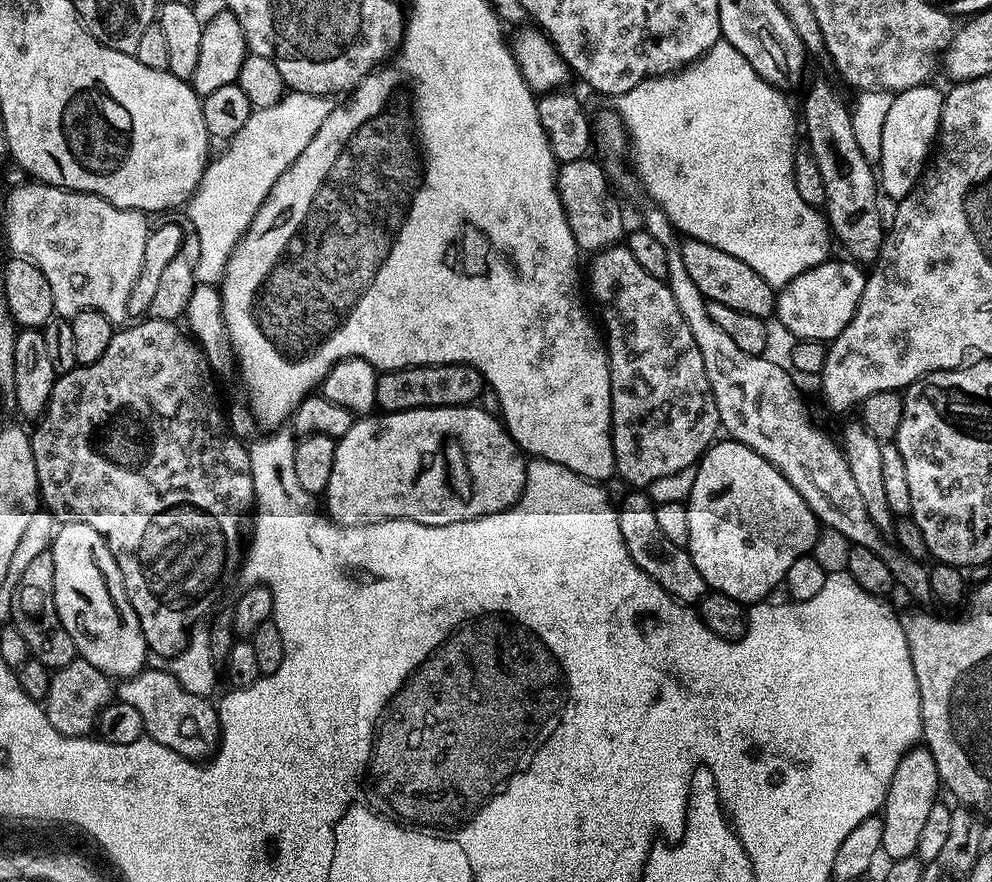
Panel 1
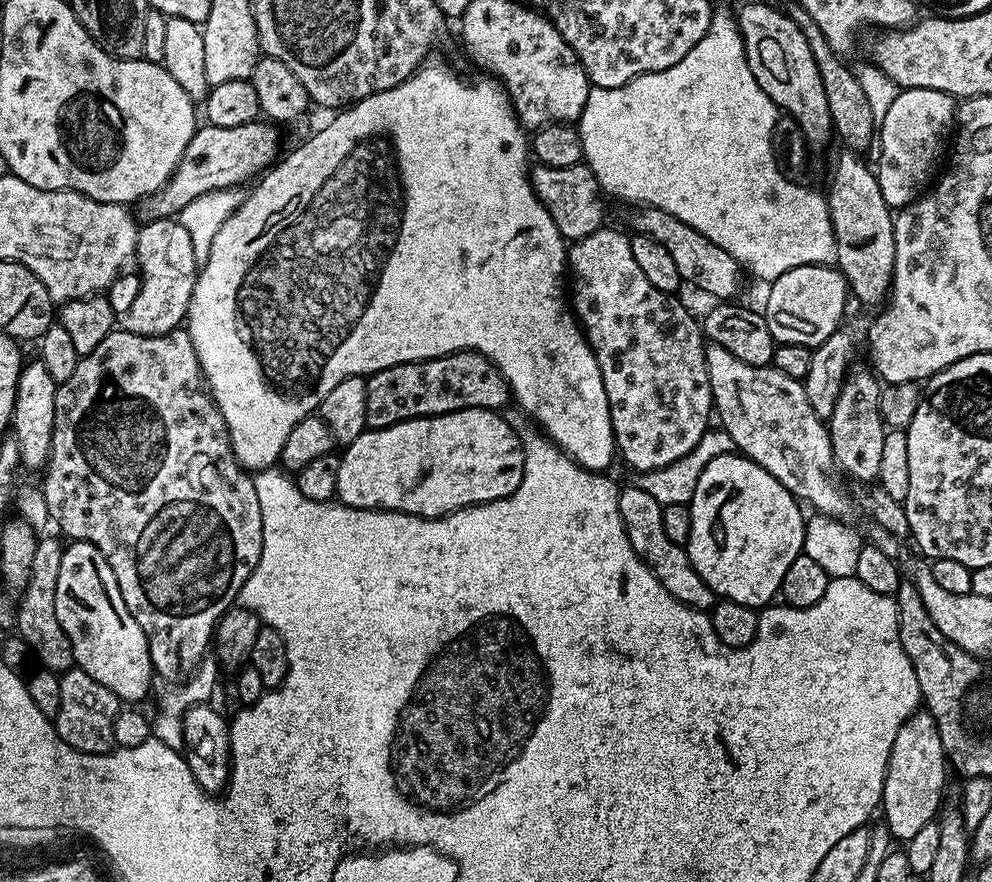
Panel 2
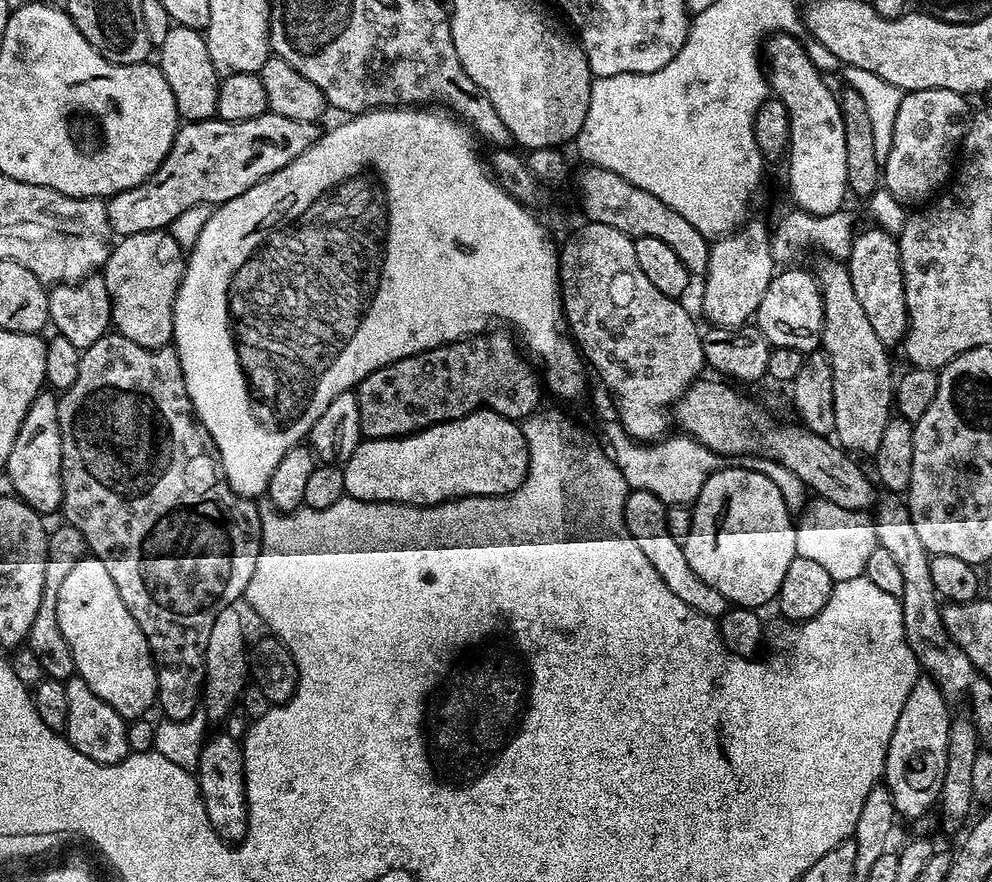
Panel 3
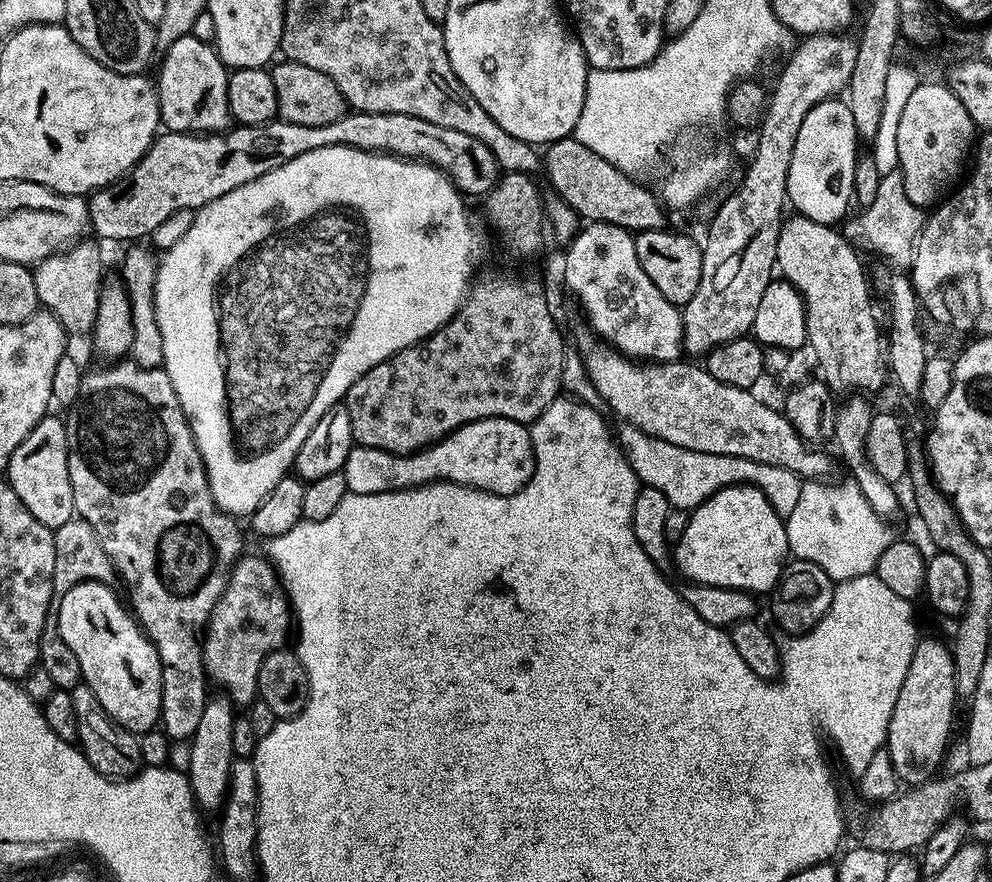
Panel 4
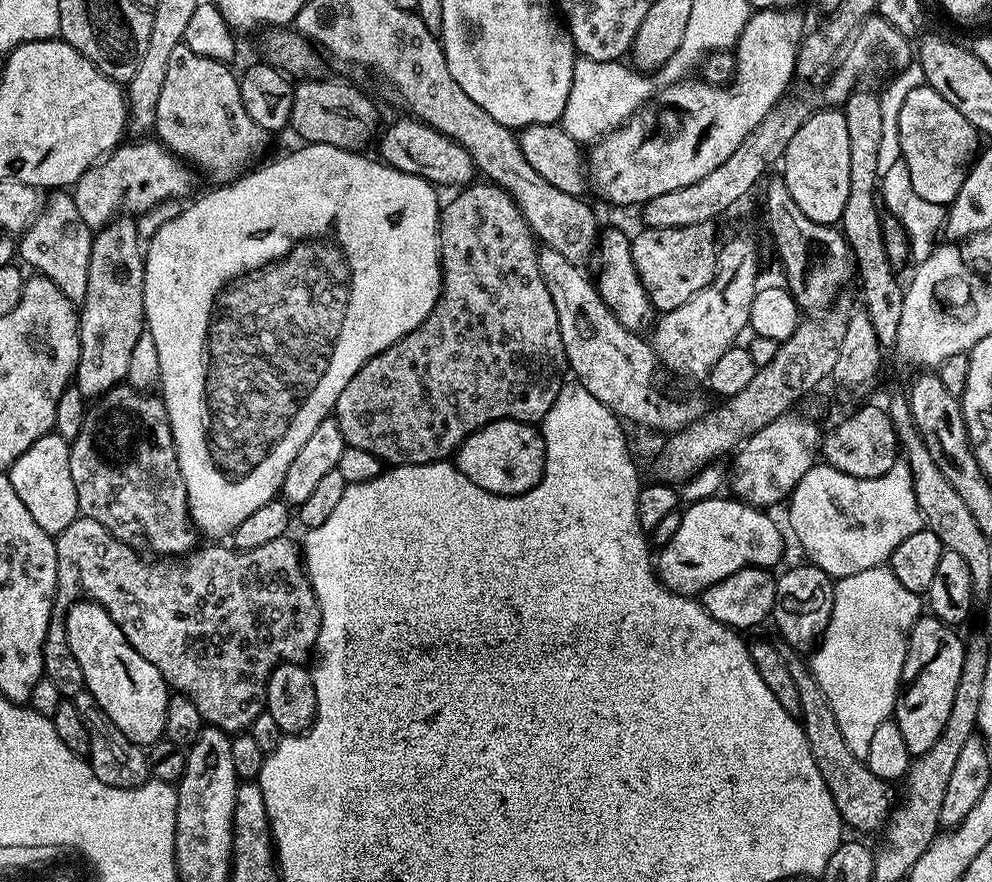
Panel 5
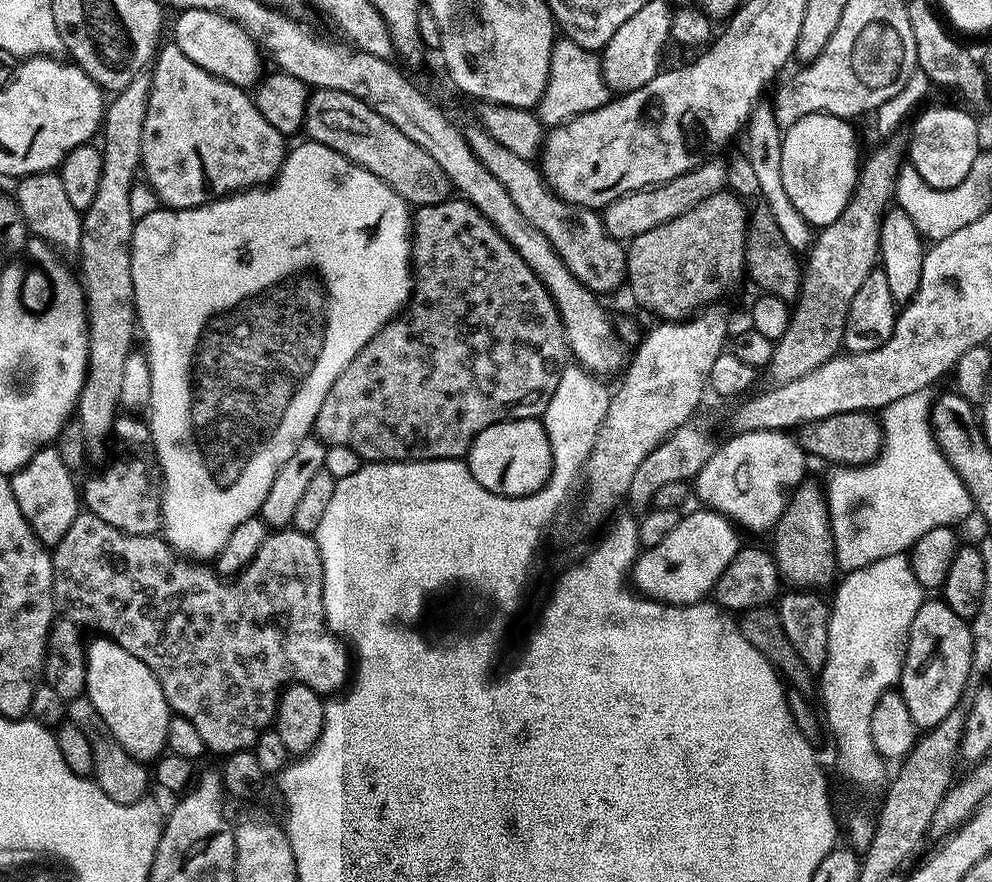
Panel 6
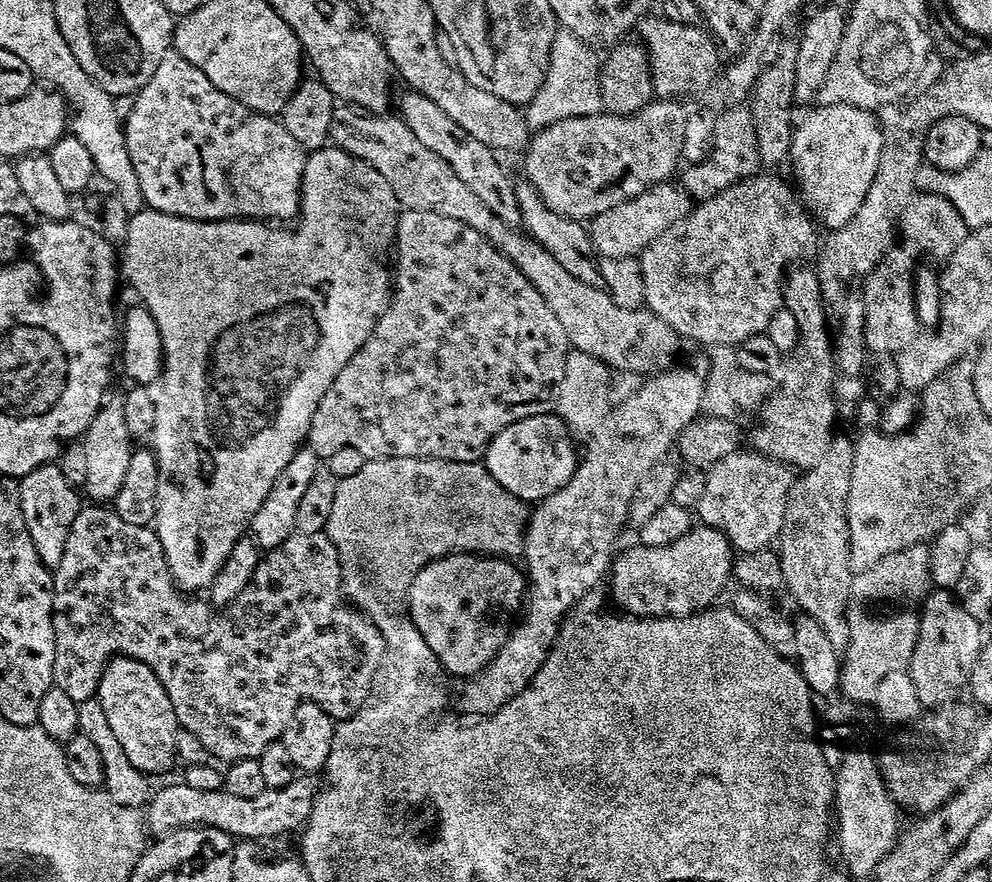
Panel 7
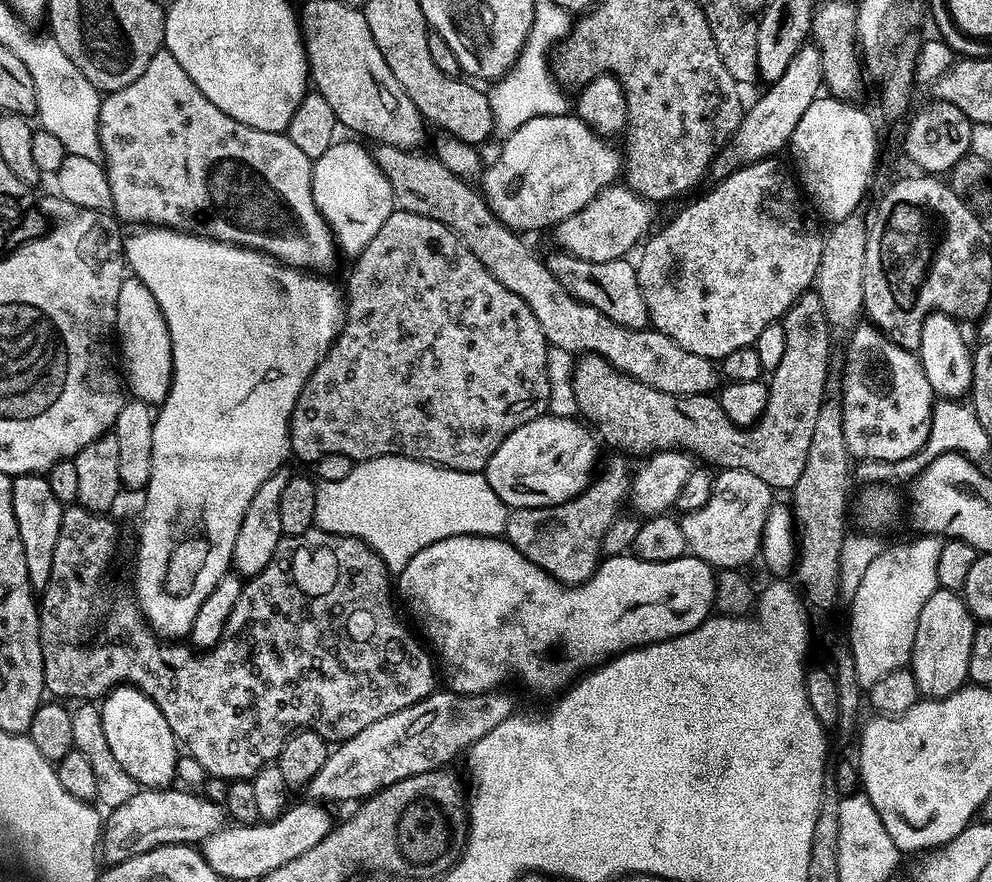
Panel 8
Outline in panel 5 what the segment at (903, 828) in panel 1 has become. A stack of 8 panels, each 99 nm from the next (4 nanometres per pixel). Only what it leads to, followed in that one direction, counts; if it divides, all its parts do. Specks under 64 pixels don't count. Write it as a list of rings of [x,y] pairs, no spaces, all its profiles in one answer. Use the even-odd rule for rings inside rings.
[[[921,615],[908,635],[908,653],[900,675],[902,687],[896,697],[894,719],[902,738],[906,738],[909,757],[915,758],[929,751],[938,741],[950,717],[955,690],[962,675],[965,641],[955,627],[944,624],[937,616]]]

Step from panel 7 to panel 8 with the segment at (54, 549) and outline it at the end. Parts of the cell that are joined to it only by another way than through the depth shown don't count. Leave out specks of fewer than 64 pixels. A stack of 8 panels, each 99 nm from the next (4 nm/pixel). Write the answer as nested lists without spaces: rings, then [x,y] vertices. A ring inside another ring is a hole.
[[[43,475],[17,476],[12,484],[14,518],[18,522],[18,538],[26,550],[26,568],[33,589],[43,590],[50,582],[54,566],[54,546],[58,546],[58,530],[62,526],[65,505],[54,494],[51,483]]]

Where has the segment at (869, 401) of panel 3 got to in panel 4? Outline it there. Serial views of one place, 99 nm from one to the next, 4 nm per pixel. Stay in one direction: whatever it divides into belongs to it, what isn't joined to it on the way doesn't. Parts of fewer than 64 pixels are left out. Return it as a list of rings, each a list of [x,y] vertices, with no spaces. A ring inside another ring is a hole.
[[[792,214],[781,223],[780,233],[778,234],[778,246],[776,247],[776,268],[783,279],[788,280],[800,292],[800,297],[804,299],[804,313],[806,314],[806,341],[807,347],[812,347],[812,352],[816,355],[816,364],[820,367],[818,372],[819,379],[823,380],[824,385],[828,387],[833,394],[848,392],[844,394],[872,394],[884,384],[884,379],[889,379],[890,372],[886,367],[886,348],[882,343],[882,324],[876,321],[876,312],[872,309],[872,296],[868,293],[868,276],[864,273],[864,264],[860,261],[861,253],[849,242],[843,231],[837,230],[832,226],[825,226],[814,222],[810,218],[799,214]]]

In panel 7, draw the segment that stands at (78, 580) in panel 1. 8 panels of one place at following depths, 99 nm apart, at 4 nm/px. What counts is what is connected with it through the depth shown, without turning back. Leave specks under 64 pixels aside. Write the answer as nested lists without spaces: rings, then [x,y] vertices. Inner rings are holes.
[[[126,655],[113,656],[105,663],[96,696],[102,710],[106,710],[106,722],[110,722],[114,738],[118,738],[126,758],[134,762],[139,772],[164,772],[174,764],[178,731],[176,715],[162,684],[146,665]]]

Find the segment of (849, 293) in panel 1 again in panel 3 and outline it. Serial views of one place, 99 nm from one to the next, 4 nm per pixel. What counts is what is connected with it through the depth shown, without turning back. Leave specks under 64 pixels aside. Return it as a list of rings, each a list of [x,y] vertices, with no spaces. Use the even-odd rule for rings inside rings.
[[[788,266],[773,275],[770,286],[766,286],[766,294],[762,294],[762,302],[758,306],[754,323],[762,330],[768,343],[773,348],[789,348],[802,353],[815,352],[821,347],[824,335],[824,307],[822,294],[811,271],[803,272],[800,268]]]

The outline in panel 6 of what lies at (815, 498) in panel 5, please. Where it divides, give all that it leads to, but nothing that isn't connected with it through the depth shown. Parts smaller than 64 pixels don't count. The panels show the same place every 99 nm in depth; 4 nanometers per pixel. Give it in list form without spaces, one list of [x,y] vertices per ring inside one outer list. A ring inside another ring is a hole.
[[[924,389],[888,403],[880,410],[878,416],[882,425],[883,440],[877,457],[862,466],[833,467],[826,482],[824,481],[833,548],[836,552],[837,565],[843,571],[865,568],[874,561],[880,561],[882,557],[901,555],[911,549],[913,542],[928,530],[954,526],[969,513],[973,513],[968,488],[946,462],[945,456],[932,436],[931,424],[928,421],[931,401],[931,393]]]

